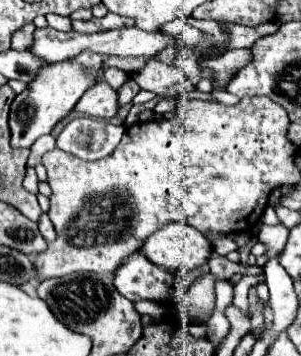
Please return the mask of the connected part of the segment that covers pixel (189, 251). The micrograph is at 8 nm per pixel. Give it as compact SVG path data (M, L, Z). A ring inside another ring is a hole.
M173 221L149 235L141 251L159 267L191 273L209 261L211 243L195 227Z

